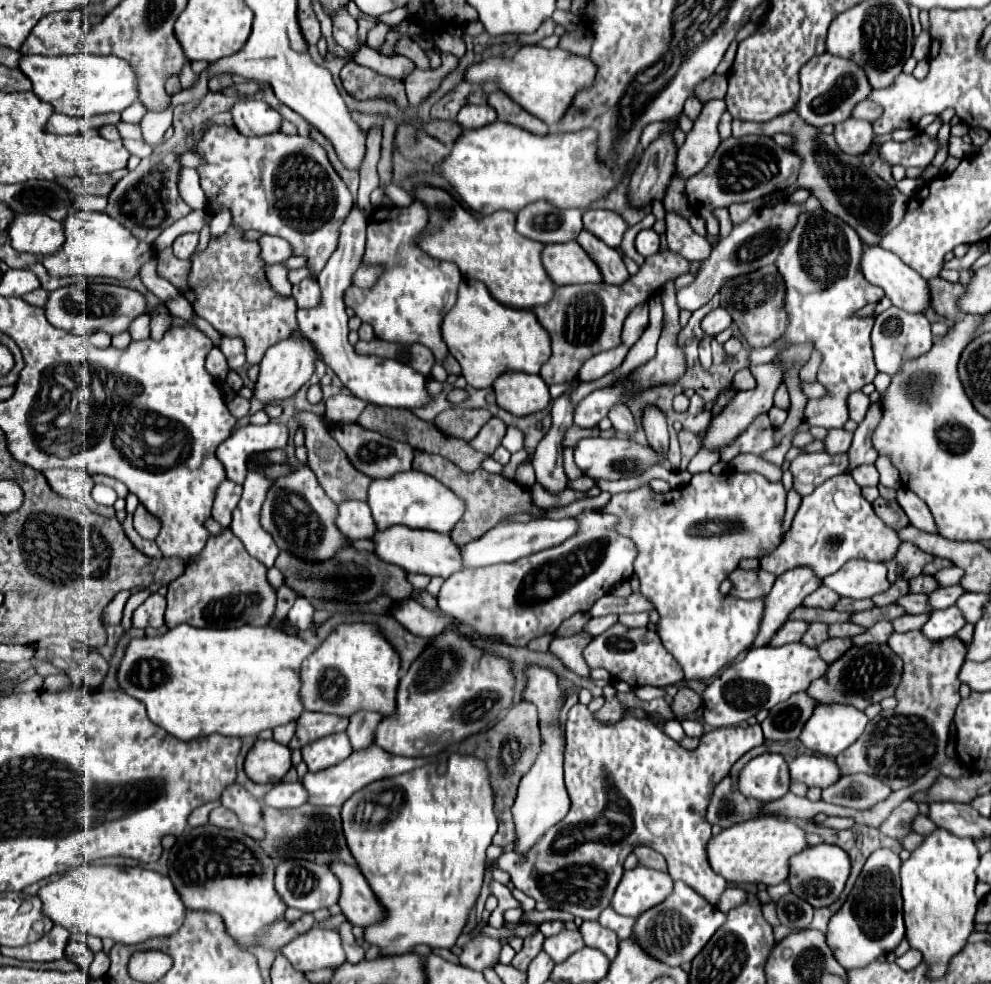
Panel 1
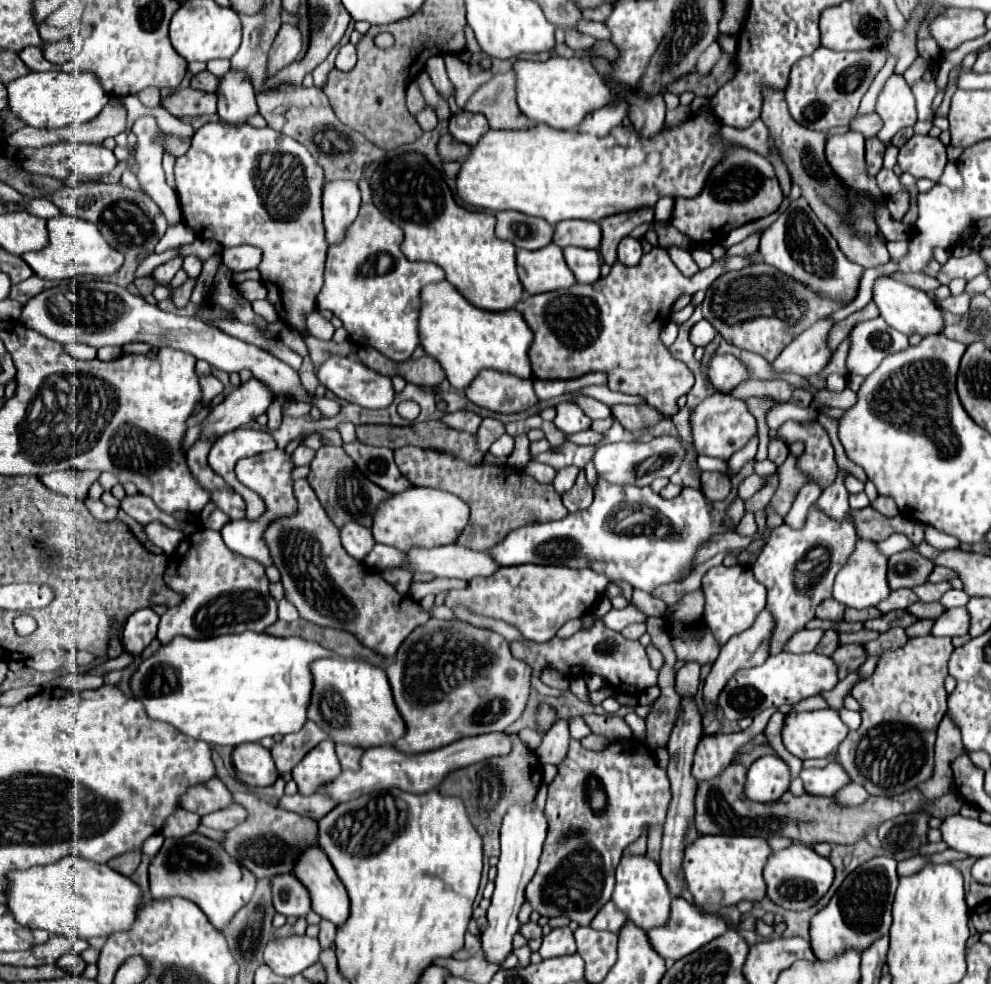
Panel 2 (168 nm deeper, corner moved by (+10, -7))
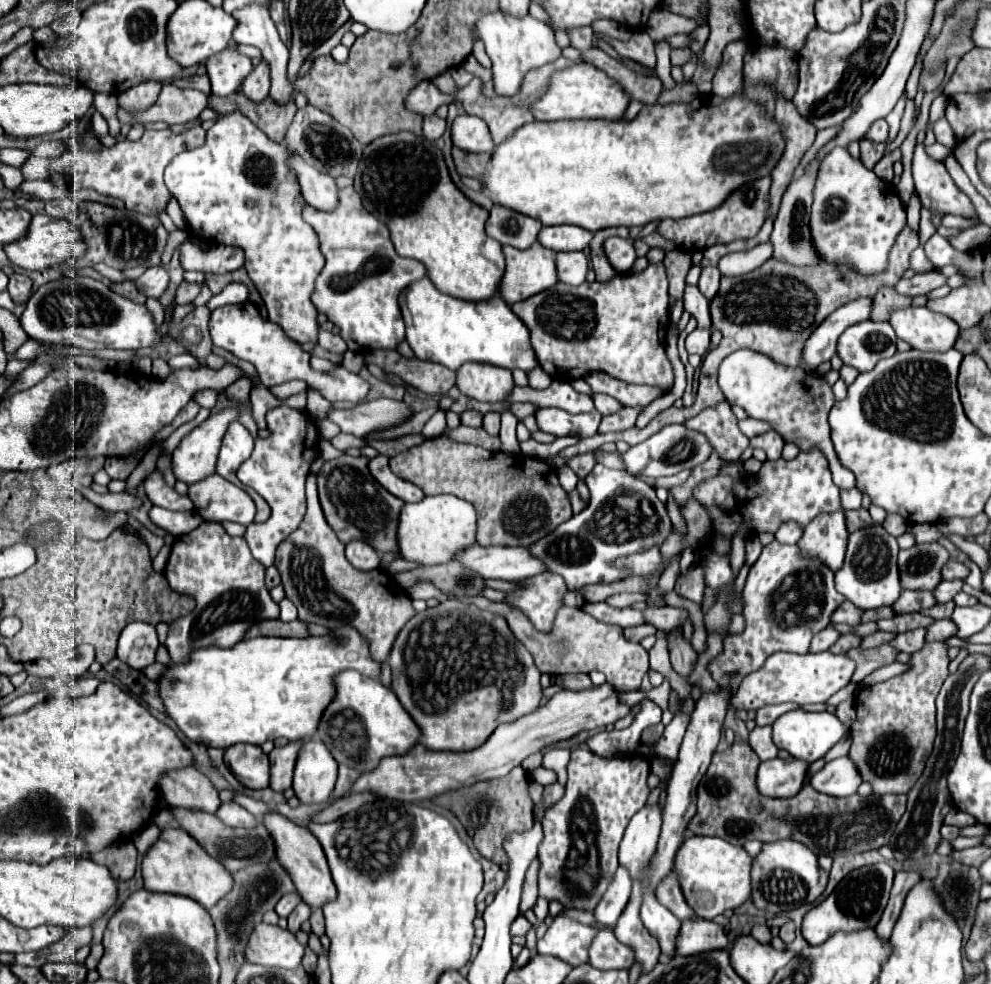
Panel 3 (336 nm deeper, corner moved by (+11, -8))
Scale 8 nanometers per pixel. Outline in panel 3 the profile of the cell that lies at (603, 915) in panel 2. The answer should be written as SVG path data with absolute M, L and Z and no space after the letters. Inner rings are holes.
M619 865L619 869L615 871L611 883L609 883L609 889L605 891L605 895L601 897L599 905L595 907L595 917L601 925L609 925L613 927L619 919L619 915L623 913L627 901L629 901L629 895L631 895L631 879L629 879L629 871Z

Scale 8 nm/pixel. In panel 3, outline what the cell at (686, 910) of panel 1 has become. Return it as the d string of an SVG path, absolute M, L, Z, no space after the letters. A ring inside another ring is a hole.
M707 919L683 921L677 937L677 955L699 955L713 949L727 949L729 937L723 927Z

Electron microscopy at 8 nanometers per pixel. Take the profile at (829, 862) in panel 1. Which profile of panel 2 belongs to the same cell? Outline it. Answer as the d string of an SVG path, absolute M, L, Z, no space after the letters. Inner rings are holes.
M792 844L790 848L778 850L770 856L766 868L764 868L764 880L766 880L766 894L768 898L786 908L786 910L808 910L812 908L832 886L834 882L834 866L828 858L816 854L810 846L804 844Z

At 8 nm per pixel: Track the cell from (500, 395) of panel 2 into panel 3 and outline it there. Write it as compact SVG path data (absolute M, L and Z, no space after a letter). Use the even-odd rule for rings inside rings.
M461 365L457 371L457 389L477 401L499 403L515 387L509 369L497 369L495 365Z

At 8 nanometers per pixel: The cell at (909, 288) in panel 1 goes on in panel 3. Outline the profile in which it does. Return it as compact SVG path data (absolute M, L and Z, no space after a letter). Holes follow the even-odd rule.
M907 307L893 311L889 319L897 337L919 351L947 351L959 339L959 325L947 315L933 313L927 307Z

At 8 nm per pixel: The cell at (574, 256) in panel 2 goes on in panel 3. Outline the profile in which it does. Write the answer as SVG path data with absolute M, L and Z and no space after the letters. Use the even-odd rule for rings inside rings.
M581 251L557 253L555 255L555 267L557 267L557 277L561 283L581 285L585 281L585 275L587 275L589 261Z

